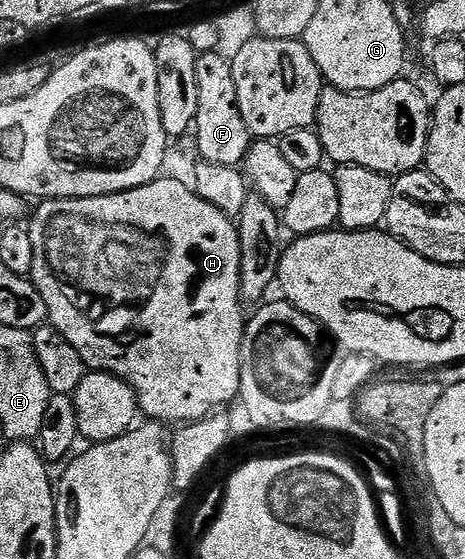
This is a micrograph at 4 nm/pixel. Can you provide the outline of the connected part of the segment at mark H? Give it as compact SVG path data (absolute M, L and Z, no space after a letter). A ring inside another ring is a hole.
M160 176L149 184L127 190L124 194L106 194L105 196L93 196L92 198L49 198L40 201L36 206L39 207L37 207L36 210L34 207L33 213L29 218L29 229L33 236L33 268L31 269L29 277L31 281L35 283L37 292L41 292L41 296L45 300L50 325L55 326L57 332L61 332L61 336L65 336L65 340L69 340L69 344L73 344L73 348L77 348L77 352L81 352L81 360L85 360L88 371L112 374L121 380L125 380L133 388L135 398L139 402L140 411L142 411L144 415L147 414L146 417L148 419L154 420L160 424L168 424L167 422L179 422L175 424L200 422L202 418L209 418L220 408L223 408L226 402L236 401L236 399L239 398L241 368L243 367L243 332L245 329L245 314L243 318L245 303L241 290L241 244L239 243L239 231L236 223L228 218L225 212L221 212L217 208L213 208L213 204L201 200L201 196L197 196L194 189L192 189L188 183L186 186L185 183L178 182L175 178L166 178L166 176Z

